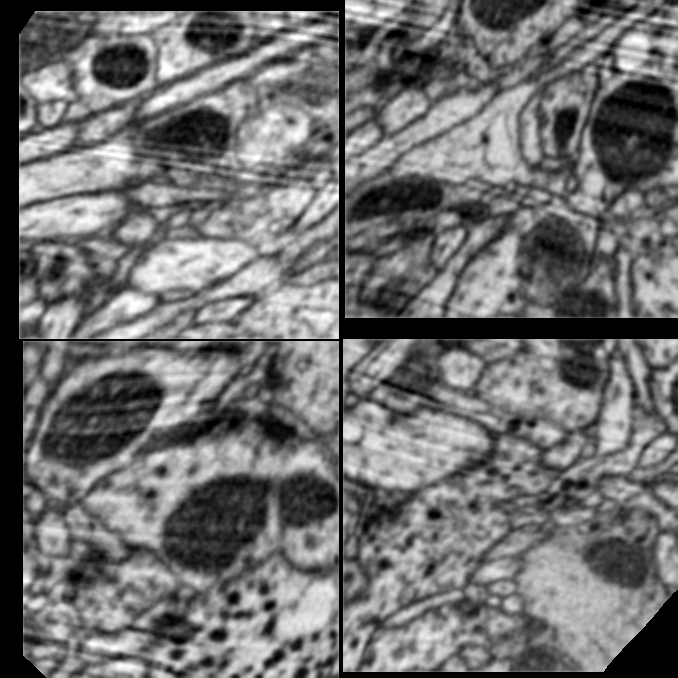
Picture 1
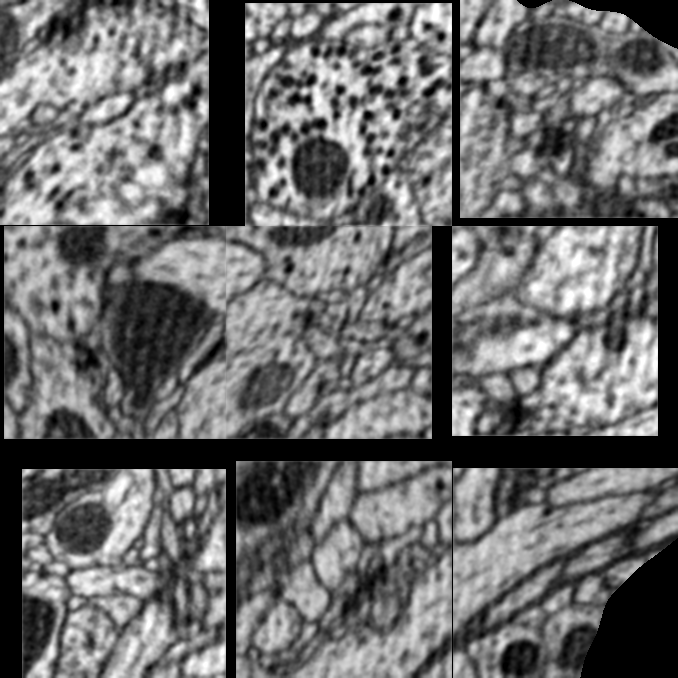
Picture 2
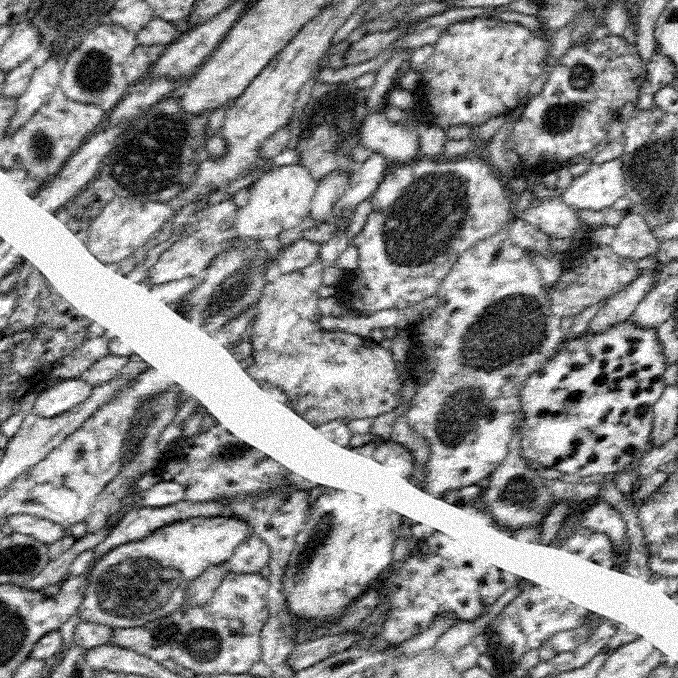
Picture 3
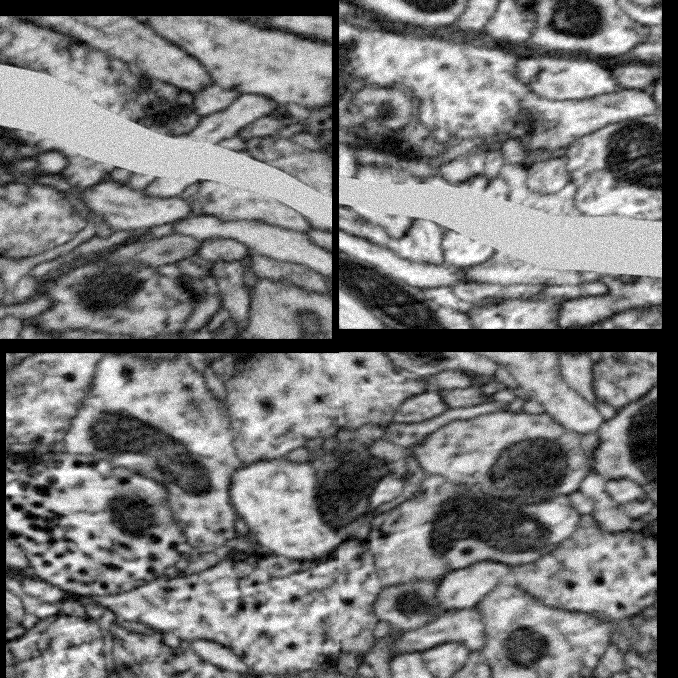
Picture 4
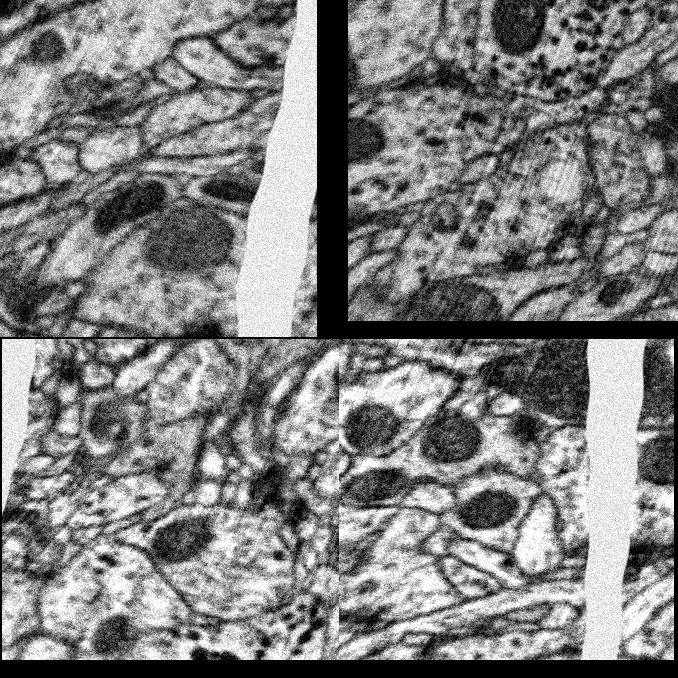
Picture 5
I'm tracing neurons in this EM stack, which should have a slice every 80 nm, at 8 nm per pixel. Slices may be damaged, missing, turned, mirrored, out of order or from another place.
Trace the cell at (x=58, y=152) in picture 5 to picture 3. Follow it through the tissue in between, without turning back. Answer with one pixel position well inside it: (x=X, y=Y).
(x=107, y=368)

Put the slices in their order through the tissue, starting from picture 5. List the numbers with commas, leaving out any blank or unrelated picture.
5, 2, 4, 1, 3

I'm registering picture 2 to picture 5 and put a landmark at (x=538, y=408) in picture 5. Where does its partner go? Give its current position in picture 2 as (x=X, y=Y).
(x=111, y=358)

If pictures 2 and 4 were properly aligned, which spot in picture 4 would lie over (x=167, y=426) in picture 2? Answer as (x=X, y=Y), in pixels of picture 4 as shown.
(x=406, y=414)

